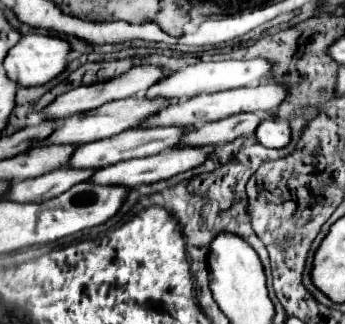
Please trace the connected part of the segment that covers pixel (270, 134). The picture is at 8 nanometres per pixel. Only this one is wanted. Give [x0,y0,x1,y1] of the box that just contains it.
[256,121,290,149]

